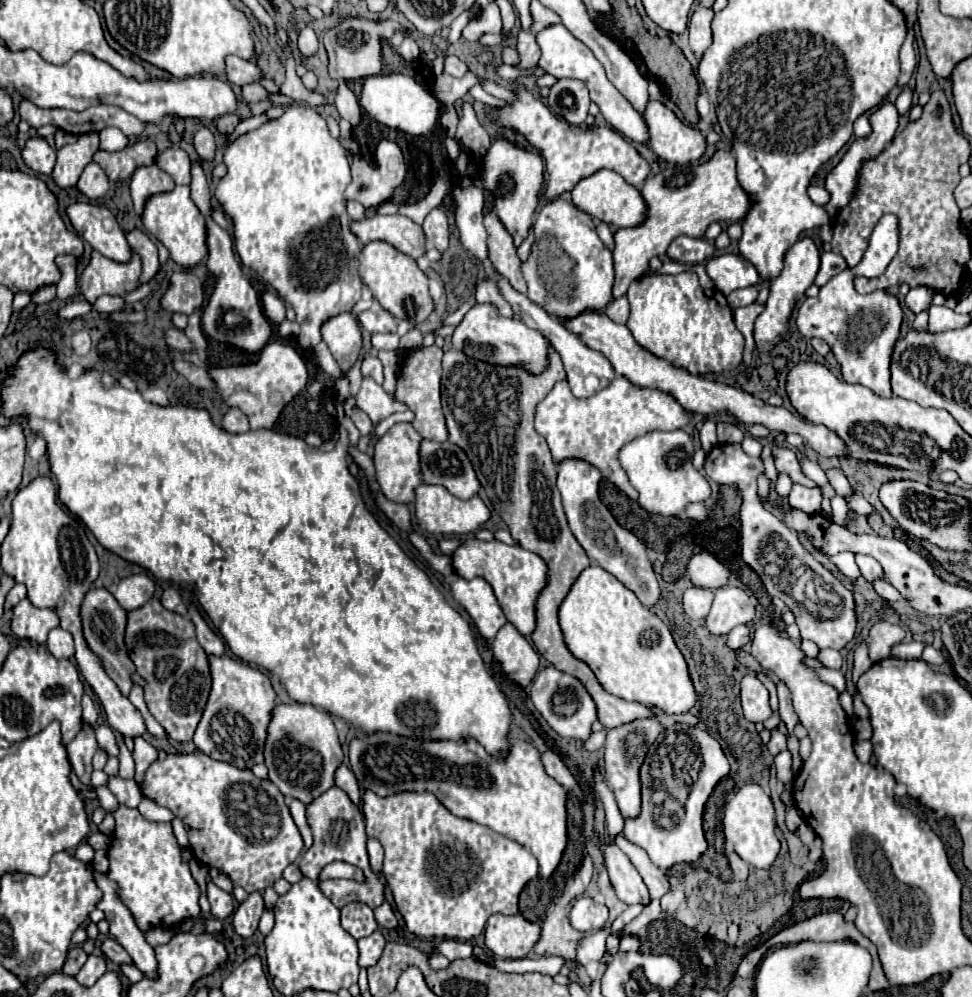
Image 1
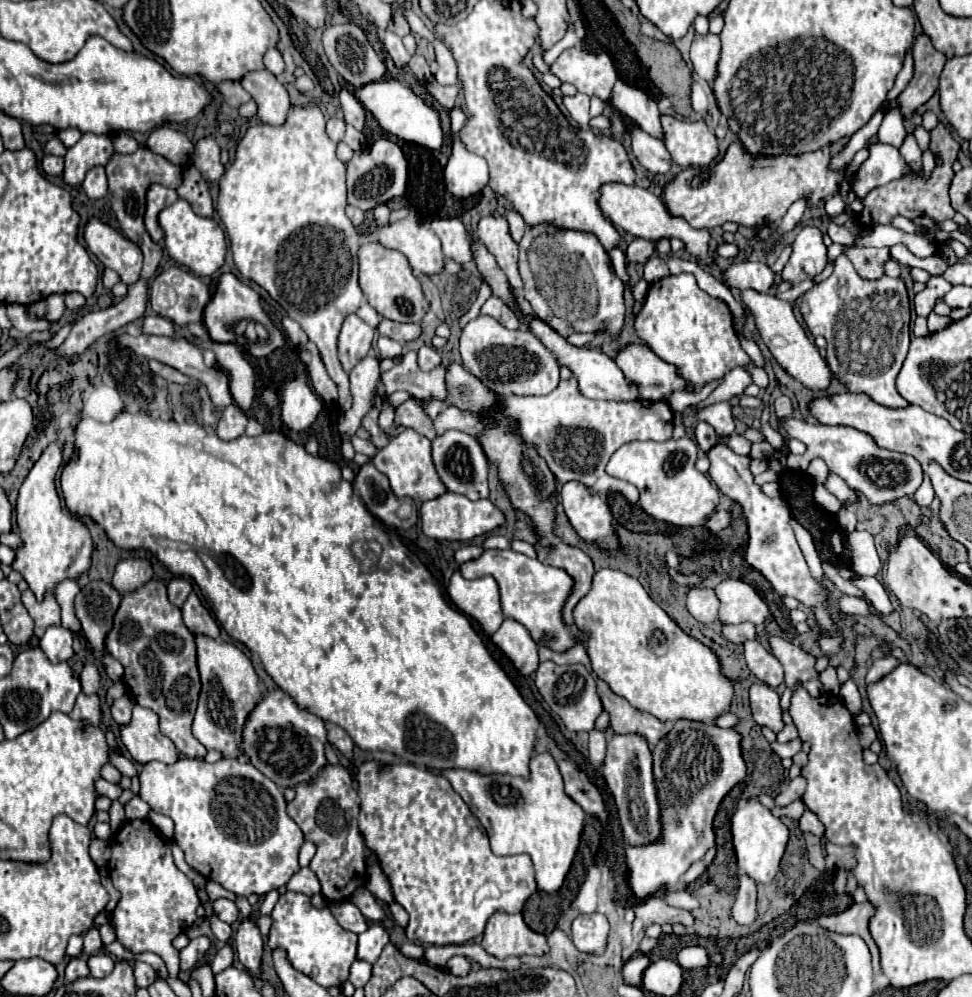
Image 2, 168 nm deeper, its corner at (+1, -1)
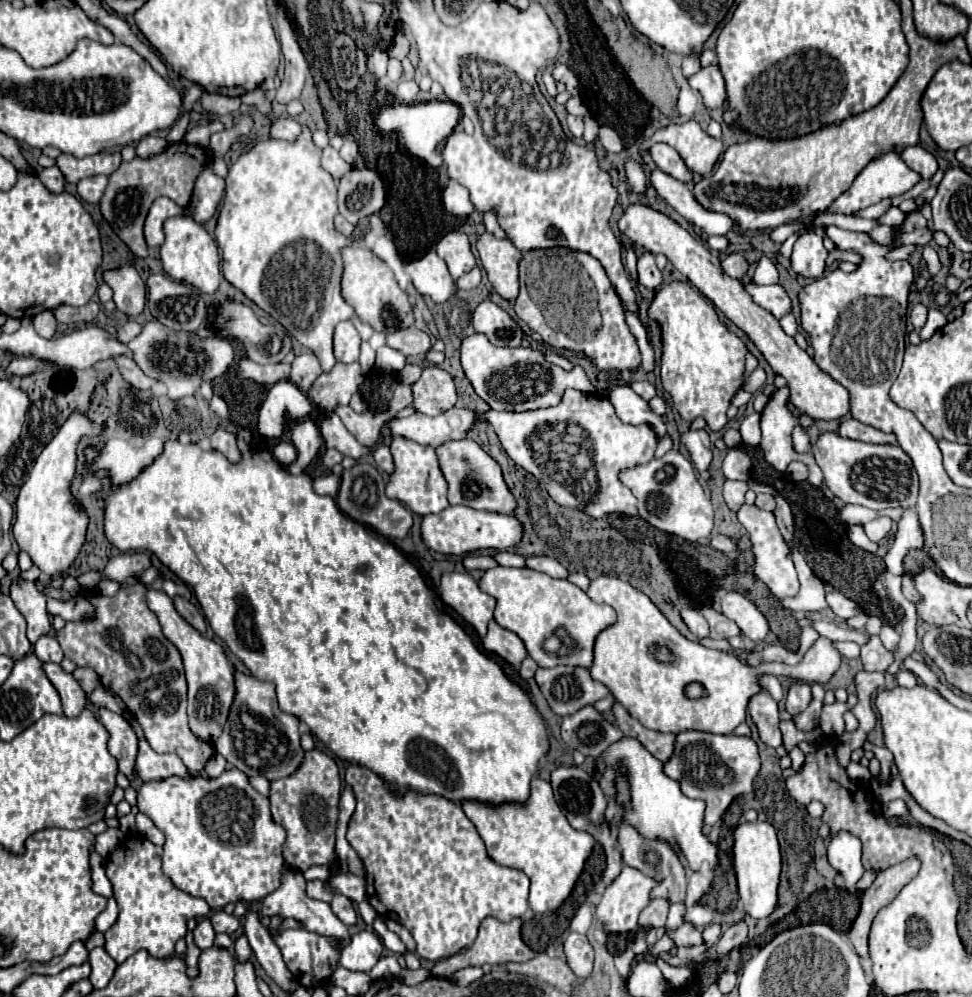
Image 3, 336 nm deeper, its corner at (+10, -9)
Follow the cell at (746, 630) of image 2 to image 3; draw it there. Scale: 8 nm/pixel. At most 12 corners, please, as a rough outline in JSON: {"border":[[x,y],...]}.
{"border":[[710,605],[700,611],[710,623],[712,639],[740,635],[738,625]]}

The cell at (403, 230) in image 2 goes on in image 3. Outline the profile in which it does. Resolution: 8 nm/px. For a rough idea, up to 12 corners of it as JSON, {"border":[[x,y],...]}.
{"border":[[434,249],[406,271],[414,287],[444,303],[454,293],[444,259]]}

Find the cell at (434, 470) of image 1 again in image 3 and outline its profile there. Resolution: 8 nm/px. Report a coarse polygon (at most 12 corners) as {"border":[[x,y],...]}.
{"border":[[470,437],[436,449],[448,503],[514,513],[500,465]]}

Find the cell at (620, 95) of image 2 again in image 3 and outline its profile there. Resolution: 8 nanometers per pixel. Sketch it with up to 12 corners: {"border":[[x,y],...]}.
{"border":[[664,143],[650,147],[652,161],[678,181],[692,175],[682,157]]}

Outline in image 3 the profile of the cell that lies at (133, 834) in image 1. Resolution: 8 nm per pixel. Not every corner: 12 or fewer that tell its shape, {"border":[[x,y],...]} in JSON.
{"border":[[122,841],[106,861],[120,913],[104,933],[118,965],[168,959],[206,917],[162,873],[162,847]]}

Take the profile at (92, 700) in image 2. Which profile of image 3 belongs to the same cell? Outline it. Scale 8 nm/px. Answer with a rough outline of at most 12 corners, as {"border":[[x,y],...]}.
{"border":[[56,663],[44,671],[62,697],[64,715],[78,717],[88,697]]}

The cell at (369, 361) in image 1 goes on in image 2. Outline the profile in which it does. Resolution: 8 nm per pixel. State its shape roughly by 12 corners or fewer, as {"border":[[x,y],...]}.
{"border":[[405,353],[381,375],[387,395],[407,391],[423,401],[447,399],[447,369],[421,371]]}

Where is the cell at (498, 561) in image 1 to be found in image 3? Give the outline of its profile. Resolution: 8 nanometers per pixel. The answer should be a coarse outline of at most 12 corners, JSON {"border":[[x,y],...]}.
{"border":[[498,565],[478,585],[540,667],[590,667],[616,619],[578,585]]}

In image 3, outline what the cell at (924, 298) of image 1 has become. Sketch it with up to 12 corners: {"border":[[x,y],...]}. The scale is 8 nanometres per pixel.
{"border":[[914,305],[910,319],[914,329],[922,329],[928,309]]}

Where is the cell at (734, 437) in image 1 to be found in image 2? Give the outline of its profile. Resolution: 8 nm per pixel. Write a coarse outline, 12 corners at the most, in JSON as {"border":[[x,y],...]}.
{"border":[[729,435],[727,447],[749,457],[751,441],[743,435]]}

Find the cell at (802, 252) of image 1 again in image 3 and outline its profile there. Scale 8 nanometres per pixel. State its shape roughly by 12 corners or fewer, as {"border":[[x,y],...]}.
{"border":[[806,231],[794,243],[790,267],[820,279],[828,251],[822,237]]}

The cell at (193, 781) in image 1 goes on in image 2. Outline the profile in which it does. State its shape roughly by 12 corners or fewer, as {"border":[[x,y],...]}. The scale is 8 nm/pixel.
{"border":[[151,761],[141,799],[243,897],[301,869],[303,833],[251,763]]}

